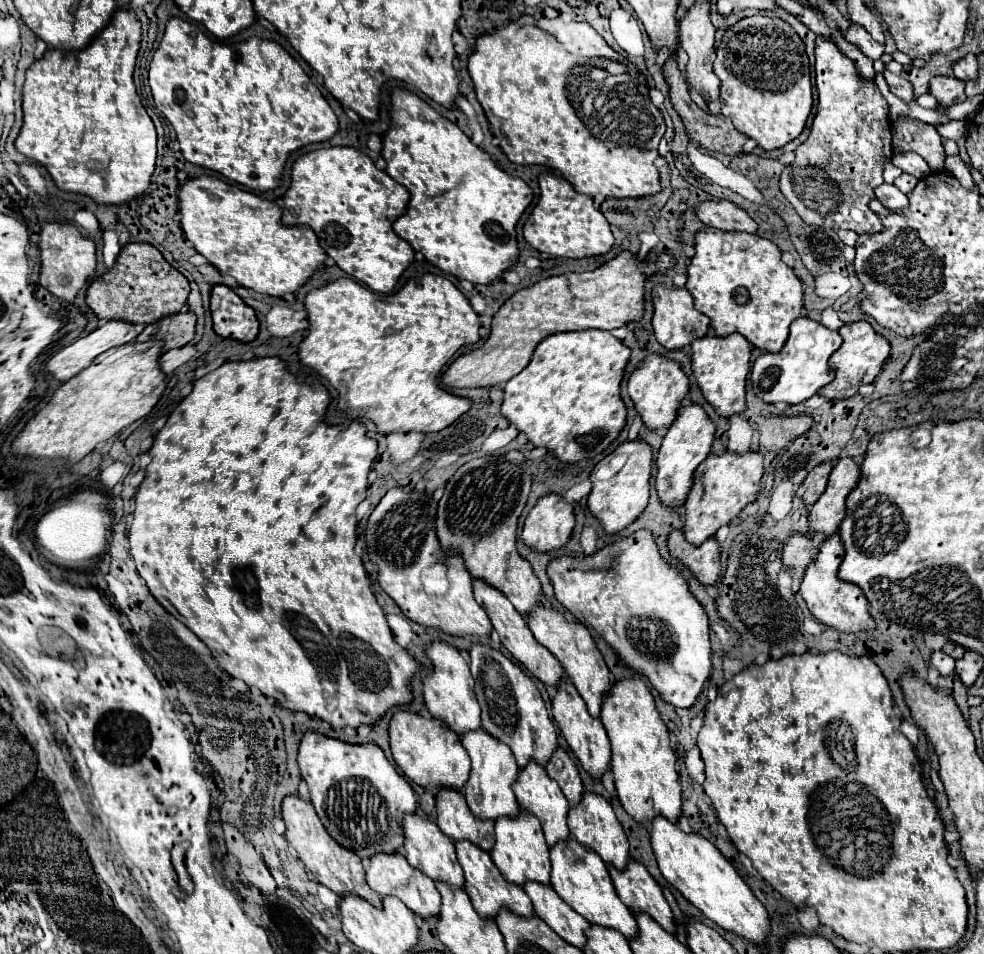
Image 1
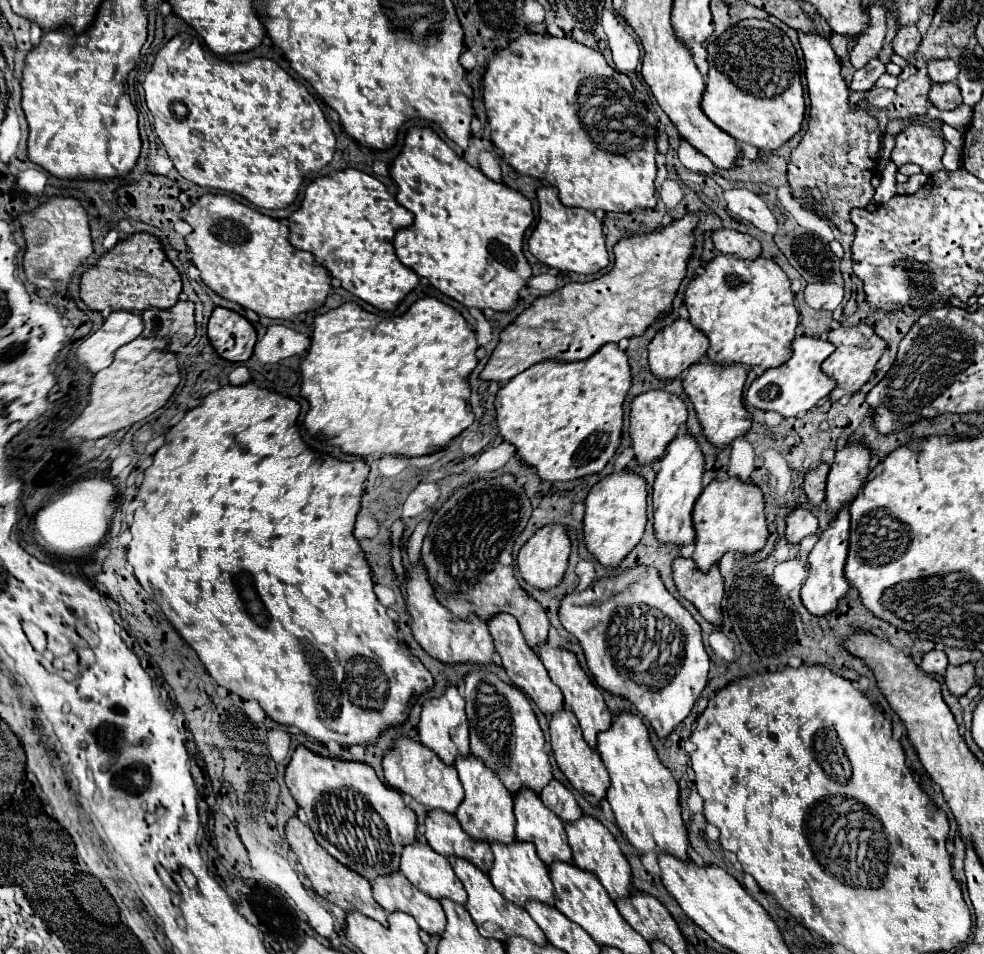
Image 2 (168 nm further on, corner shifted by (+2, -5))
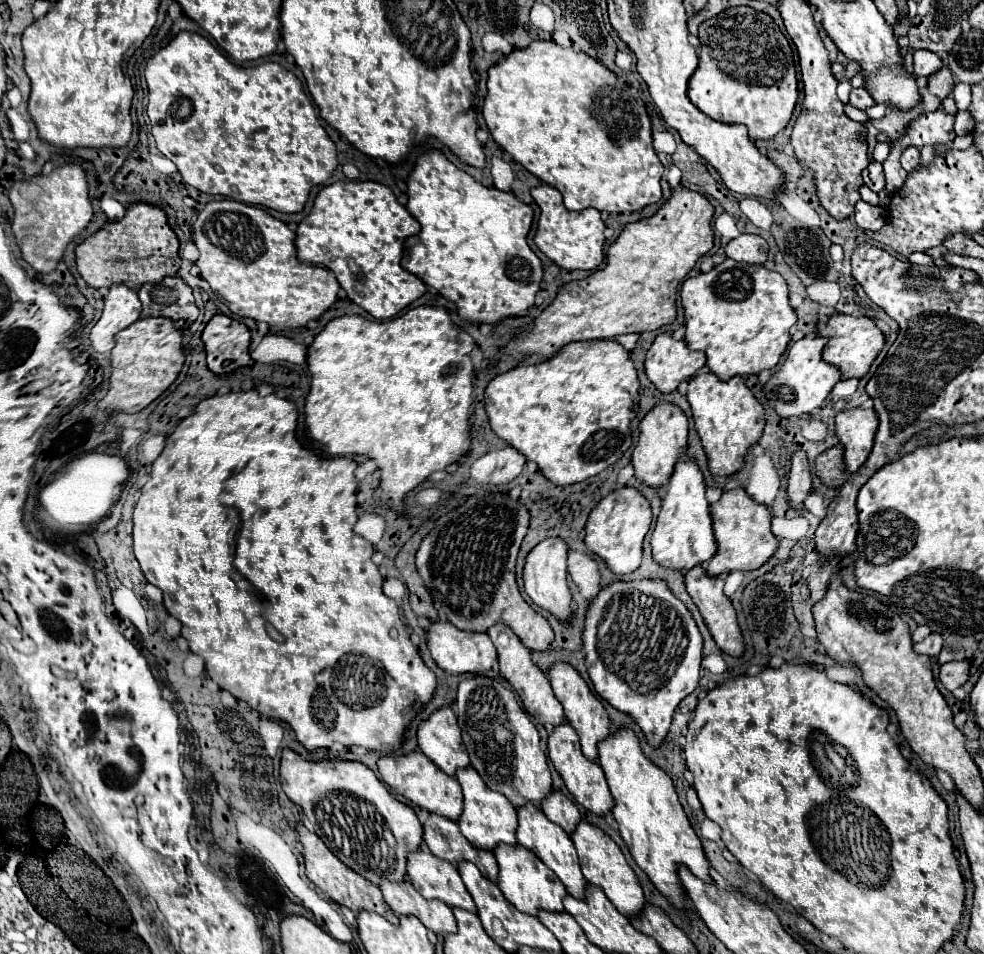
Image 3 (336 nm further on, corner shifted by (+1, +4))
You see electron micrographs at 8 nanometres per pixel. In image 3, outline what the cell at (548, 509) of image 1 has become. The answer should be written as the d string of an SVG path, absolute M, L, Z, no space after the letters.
M550 537L550 539L542 539L526 557L526 565L524 565L524 589L530 595L530 599L550 611L554 617L568 621L572 617L572 597L568 591L568 583L566 583L566 543L558 537Z

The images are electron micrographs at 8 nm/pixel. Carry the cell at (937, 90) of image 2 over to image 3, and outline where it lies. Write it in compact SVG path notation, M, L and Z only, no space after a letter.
M942 67L940 71L936 71L928 77L928 91L934 93L936 97L940 97L940 99L946 99L952 93L954 85L956 85L954 75L948 67Z

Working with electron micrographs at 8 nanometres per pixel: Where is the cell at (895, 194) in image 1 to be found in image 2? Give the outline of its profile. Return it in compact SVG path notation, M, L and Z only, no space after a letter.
M889 162L885 166L885 170L881 172L881 184L879 184L879 188L875 190L875 196L873 196L877 204L883 204L897 194L897 180L895 180L897 172L898 168L893 166L893 162Z

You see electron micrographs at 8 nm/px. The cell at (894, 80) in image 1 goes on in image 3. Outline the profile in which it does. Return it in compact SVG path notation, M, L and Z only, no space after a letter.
M858 87L858 89L852 89L850 93L850 103L858 109L866 109L870 105L874 105L874 99L870 95L870 91L866 87Z

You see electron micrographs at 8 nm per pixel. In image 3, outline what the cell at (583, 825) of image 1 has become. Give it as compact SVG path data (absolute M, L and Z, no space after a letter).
M580 821L578 823L578 827L574 829L574 835L572 835L572 841L576 845L576 851L578 851L578 857L580 857L580 867L582 867L584 877L590 883L602 887L602 891L606 893L606 897L614 903L614 907L622 915L626 915L626 917L638 915L638 911L642 911L642 907L644 907L642 887L638 883L636 873L626 863L626 857L620 851L620 847L602 829L598 829L596 825L592 825L588 821Z

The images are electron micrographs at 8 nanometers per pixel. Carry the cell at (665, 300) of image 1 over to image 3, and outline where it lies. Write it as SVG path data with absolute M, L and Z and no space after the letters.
M672 331L660 333L646 353L646 375L658 391L670 393L706 365L700 351L690 351L686 339L674 339Z

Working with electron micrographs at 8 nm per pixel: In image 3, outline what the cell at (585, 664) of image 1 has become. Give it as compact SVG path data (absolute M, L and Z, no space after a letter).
M556 661L550 671L550 683L552 683L552 689L554 689L554 695L558 697L558 701L562 703L564 707L564 715L566 719L570 721L570 725L576 729L578 737L580 737L580 745L582 745L582 753L588 757L588 759L596 759L598 757L598 741L606 739L610 735L610 719L608 719L608 711L606 707L602 705L602 701L590 691L588 683L580 677L580 673L570 665L570 663L564 663L564 661Z

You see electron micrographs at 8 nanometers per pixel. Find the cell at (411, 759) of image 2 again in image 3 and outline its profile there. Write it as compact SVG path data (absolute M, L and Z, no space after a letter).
M412 751L408 755L400 755L400 757L390 757L390 755L380 757L378 771L380 771L380 777L384 783L388 783L392 789L398 789L398 793L402 793L414 805L418 805L430 813L444 815L454 821L460 817L460 813L462 813L460 783L456 781L456 777L446 775L440 767L436 767L430 759L426 759L426 755L422 755L422 751Z

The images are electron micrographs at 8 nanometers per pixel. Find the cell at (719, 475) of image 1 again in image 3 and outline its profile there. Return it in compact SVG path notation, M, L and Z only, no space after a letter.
M742 487L724 491L722 497L710 505L710 511L718 551L706 563L708 575L728 575L730 571L736 569L738 571L758 569L764 561L768 561L774 555L778 541L770 531L770 519L772 519L770 509L750 499L750 495Z

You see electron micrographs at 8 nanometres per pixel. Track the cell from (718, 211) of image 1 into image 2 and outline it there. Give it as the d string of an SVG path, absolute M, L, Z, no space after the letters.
M735 230L713 232L713 244L719 252L737 256L741 260L755 260L761 254L761 244L755 238Z

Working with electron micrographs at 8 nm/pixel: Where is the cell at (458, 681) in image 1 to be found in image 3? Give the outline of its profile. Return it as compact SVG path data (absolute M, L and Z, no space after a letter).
M452 707L436 709L418 727L420 751L430 757L442 771L454 775L456 769L468 767L466 747L462 747L462 735L458 731L458 719Z

